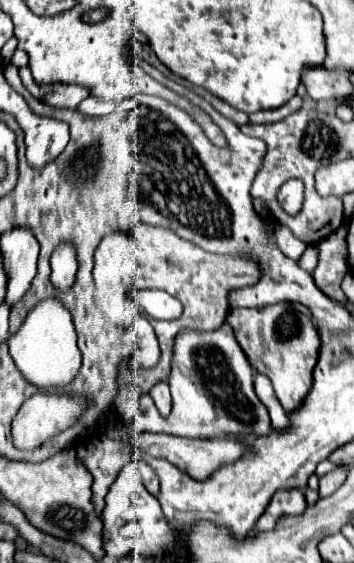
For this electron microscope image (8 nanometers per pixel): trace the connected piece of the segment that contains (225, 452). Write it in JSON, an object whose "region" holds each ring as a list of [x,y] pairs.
{"region":[[[140,433],[138,435],[140,447],[144,447],[148,453],[154,453],[154,457],[164,457],[172,465],[178,465],[178,469],[186,471],[194,479],[206,479],[210,473],[214,473],[224,463],[234,463],[246,453],[246,445],[236,443],[234,439],[222,439],[222,441],[190,441],[184,437],[174,435],[154,435],[154,433]]]}

